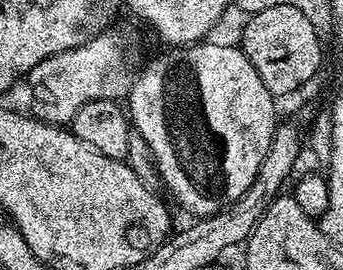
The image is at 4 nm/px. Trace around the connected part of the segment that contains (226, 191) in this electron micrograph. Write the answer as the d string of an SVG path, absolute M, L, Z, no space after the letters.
M212 39L205 40L203 43L195 45L185 45L183 47L172 47L161 57L156 57L148 66L139 70L136 81L132 84L132 92L126 98L126 109L130 114L131 124L134 126L135 132L142 135L142 139L146 139L146 143L150 147L150 151L156 160L156 170L160 173L160 179L163 188L172 192L172 197L185 209L188 213L196 213L197 218L209 217L215 213L220 213L241 197L246 191L246 187L250 187L250 183L254 183L254 179L258 175L258 167L262 163L262 159L266 159L266 151L272 149L272 137L276 133L278 118L276 118L276 105L272 93L266 91L266 83L262 83L262 78L258 76L258 71L254 71L254 63L250 63L250 59L246 59L246 55L235 44L232 45L215 45Z

